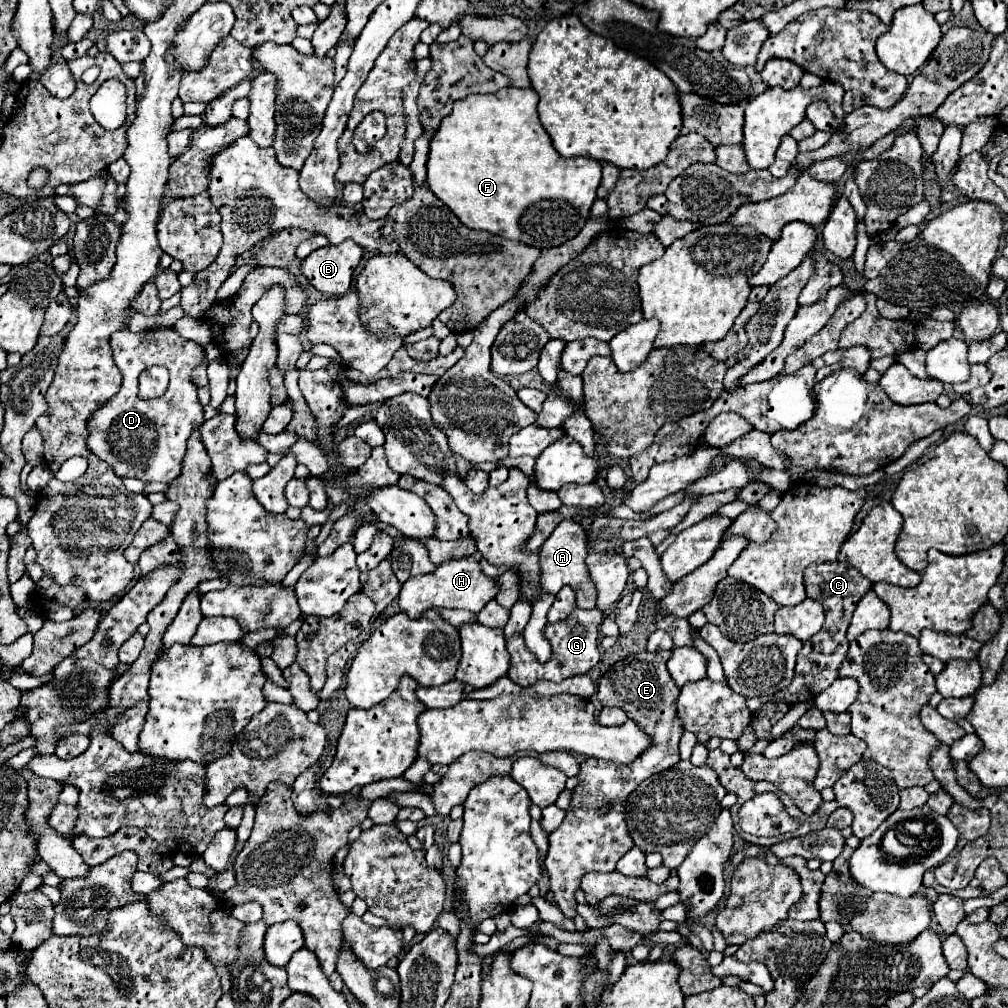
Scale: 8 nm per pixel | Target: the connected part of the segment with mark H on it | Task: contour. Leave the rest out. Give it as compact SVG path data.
M468 555L460 559L448 559L442 565L436 567L434 573L428 575L416 575L410 577L398 595L398 605L400 609L410 617L416 619L420 617L426 609L434 607L448 607L448 609L466 609L472 613L478 613L490 599L494 599L498 593L496 579L490 579L482 573L480 563Z

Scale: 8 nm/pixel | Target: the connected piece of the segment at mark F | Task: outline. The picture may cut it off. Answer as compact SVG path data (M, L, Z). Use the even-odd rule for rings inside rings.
M508 87L490 95L470 95L456 101L452 113L442 119L440 129L430 141L426 183L466 227L548 249L570 241L586 225L602 179L602 165L588 157L560 157L552 147L550 135L540 125L536 105L538 95L530 87Z

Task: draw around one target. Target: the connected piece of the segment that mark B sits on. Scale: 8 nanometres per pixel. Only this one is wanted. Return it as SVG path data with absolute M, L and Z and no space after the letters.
M354 241L320 247L302 261L302 273L320 293L342 295L350 289L352 273L362 253L364 249Z

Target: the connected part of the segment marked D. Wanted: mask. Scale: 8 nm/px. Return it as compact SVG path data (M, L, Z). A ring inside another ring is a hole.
M160 327L160 329L150 329L150 331L140 331L140 333L132 333L130 329L120 329L110 335L110 349L112 349L114 363L120 369L124 381L122 381L120 391L90 415L90 419L86 423L88 425L88 437L86 437L88 451L92 451L98 459L108 461L108 465L112 465L116 475L122 479L136 477L136 479L168 483L180 475L182 457L186 453L186 441L188 441L192 429L196 429L198 425L204 423L202 405L196 397L198 387L192 383L192 371L204 361L204 349L196 341L184 339L172 327ZM150 365L166 367L170 371L170 385L162 397L144 401L144 399L138 399L138 375Z

